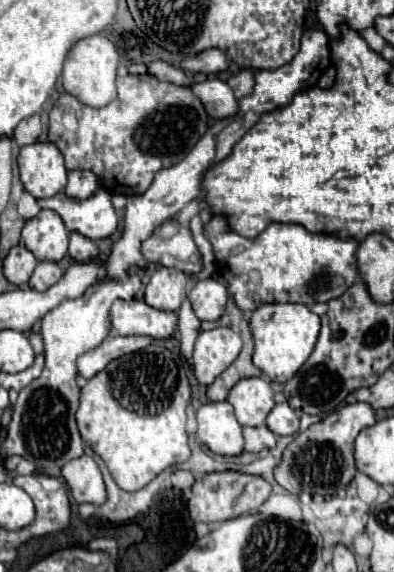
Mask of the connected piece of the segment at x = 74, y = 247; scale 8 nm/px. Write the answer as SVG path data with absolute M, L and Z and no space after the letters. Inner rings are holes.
M75 231L69 235L69 257L73 261L93 261L97 259L97 255L99 255L99 249L93 239Z

